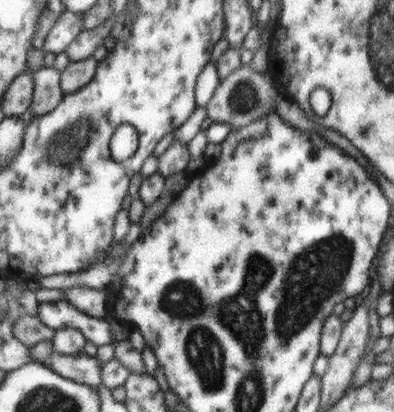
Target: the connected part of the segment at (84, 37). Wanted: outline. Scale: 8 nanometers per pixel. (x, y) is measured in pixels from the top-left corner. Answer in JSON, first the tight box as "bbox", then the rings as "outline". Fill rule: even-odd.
{"bbox":[65,18,115,63],"outline":[[[115,18],[103,22],[101,26],[92,28],[92,30],[81,31],[77,34],[77,38],[65,47],[65,54],[69,63],[77,62],[92,56],[92,52],[96,46],[103,44],[105,36],[110,36]]]}

